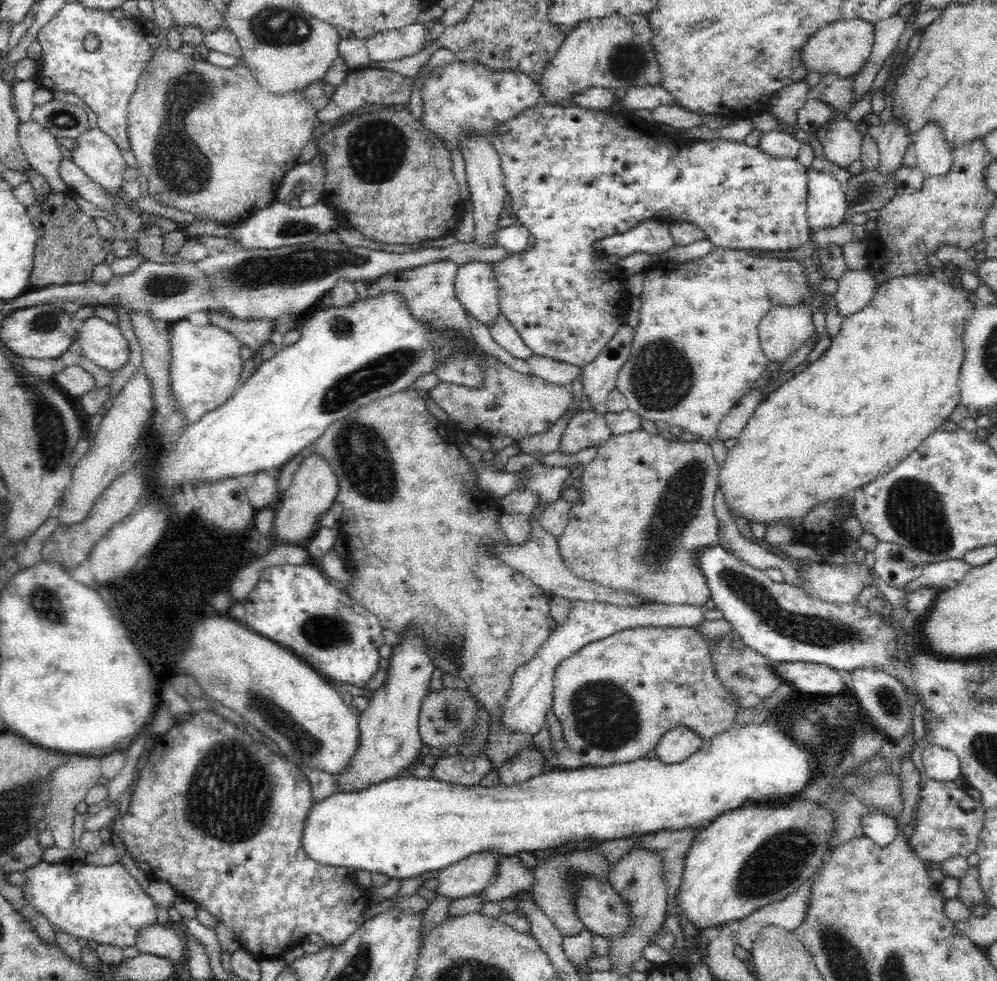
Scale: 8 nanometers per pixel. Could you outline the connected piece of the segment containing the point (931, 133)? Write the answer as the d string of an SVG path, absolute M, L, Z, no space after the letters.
M928 124L911 138L915 146L916 166L930 177L948 174L952 166L951 147L947 145L941 128Z

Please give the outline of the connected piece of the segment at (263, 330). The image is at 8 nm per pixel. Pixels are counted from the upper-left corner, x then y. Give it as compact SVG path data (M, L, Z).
M206 311L210 324L234 335L243 347L250 348L254 358L259 361L258 352L269 341L273 332L274 319L240 320L226 316L219 311Z

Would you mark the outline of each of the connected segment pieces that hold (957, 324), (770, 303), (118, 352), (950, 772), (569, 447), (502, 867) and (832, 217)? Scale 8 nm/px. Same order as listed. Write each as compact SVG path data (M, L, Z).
M914 274L891 278L880 284L872 300L862 310L856 311L843 320L841 329L832 339L828 350L817 358L818 362L811 362L803 371L779 386L776 392L771 392L770 396L767 396L768 400L763 400L756 410L753 410L746 427L737 436L738 444L728 452L724 466L719 470L719 488L726 509L738 518L744 518L748 522L760 522L768 527L768 524L774 524L774 522L802 518L817 505L844 498L848 491L856 491L876 478L889 474L900 462L908 458L913 450L916 450L932 434L932 431L939 430L960 403L958 372L960 372L960 362L964 360L964 348L962 348L964 323L967 314L976 306L976 303L980 302L974 299L972 294L968 298L961 284L953 284L950 277L938 281L933 274Z
M715 246L710 253L692 261L680 262L679 260L667 260L666 262L656 261L654 265L643 270L643 289L638 295L640 301L640 322L634 327L635 335L628 360L620 367L617 374L617 389L627 398L627 407L640 418L658 422L668 422L670 427L680 427L683 431L691 432L698 436L704 443L713 442L718 438L718 423L721 418L735 407L741 398L752 390L753 384L759 379L762 371L767 365L768 358L764 355L759 341L759 322L761 318L776 306L804 306L811 305L814 292L804 273L804 263L798 262L790 254L769 250L732 250L723 246Z
M96 316L82 322L77 342L86 358L111 372L128 362L128 338L124 338L117 325Z
M928 744L923 750L922 762L928 779L950 782L961 775L958 756L948 749Z
M594 412L574 413L564 430L560 453L576 454L590 447L597 448L612 437L604 415Z
M500 857L497 860L497 878L493 884L484 887L479 894L485 902L502 902L518 891L533 888L533 872L517 857Z
M808 167L807 175L807 217L811 233L814 234L821 229L836 228L844 220L844 212L847 209L844 185L828 169L816 171L812 167Z

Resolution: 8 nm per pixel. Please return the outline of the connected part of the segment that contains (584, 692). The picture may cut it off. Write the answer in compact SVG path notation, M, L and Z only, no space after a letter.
M636 626L636 628L622 630L603 638L596 642L591 642L580 649L576 654L565 658L556 668L553 678L553 706L551 707L560 721L563 730L563 739L570 747L572 752L576 752L582 760L582 764L595 764L596 767L607 767L612 763L627 763L635 761L637 758L645 757L650 750L654 750L659 740L664 736L666 731L677 727L678 725L686 725L698 733L702 740L714 738L717 734L728 730L733 725L736 716L736 710L725 700L725 689L716 676L711 660L711 647L708 646L706 639L702 637L699 630L693 627L658 627L653 626Z

